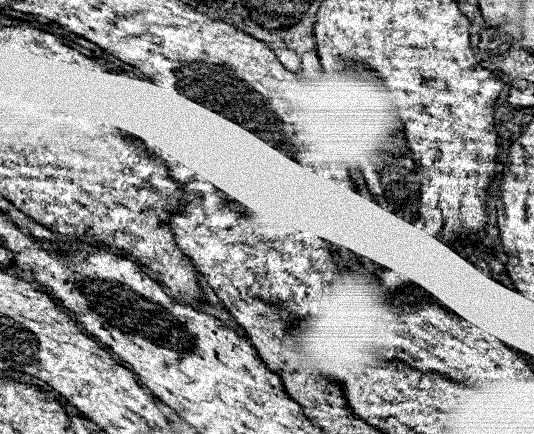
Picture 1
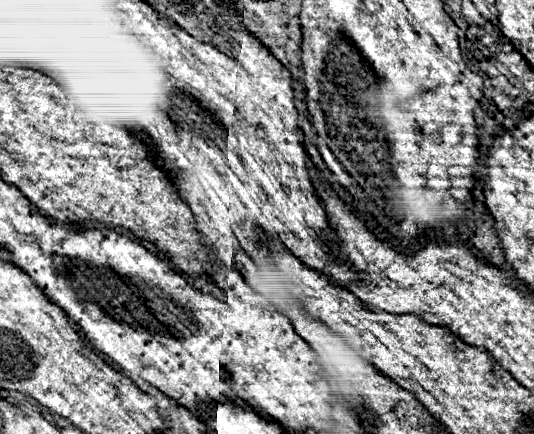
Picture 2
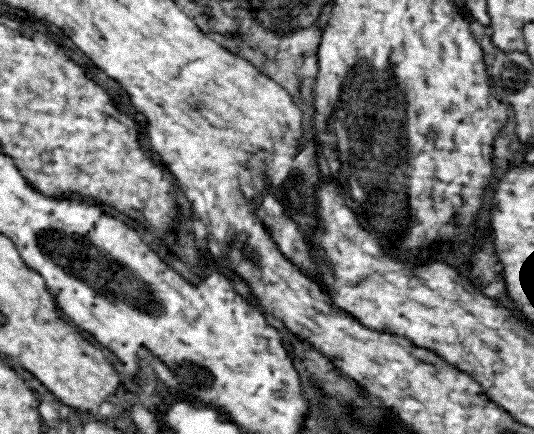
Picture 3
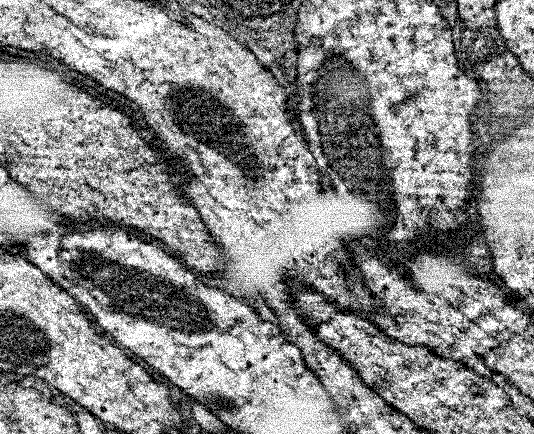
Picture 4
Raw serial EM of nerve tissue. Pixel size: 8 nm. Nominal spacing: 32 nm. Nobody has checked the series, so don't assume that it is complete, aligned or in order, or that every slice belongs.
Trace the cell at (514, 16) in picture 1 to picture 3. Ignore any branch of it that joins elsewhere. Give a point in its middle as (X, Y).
(510, 8)

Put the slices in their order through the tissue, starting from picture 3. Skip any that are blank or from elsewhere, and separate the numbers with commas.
3, 2, 4, 1

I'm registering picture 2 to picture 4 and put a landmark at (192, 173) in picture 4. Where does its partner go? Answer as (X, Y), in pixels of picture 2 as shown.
(189, 171)

